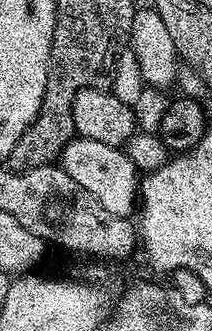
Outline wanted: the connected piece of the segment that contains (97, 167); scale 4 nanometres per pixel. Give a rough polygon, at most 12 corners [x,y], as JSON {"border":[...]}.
{"border":[[76,135],[61,167],[109,214],[136,211],[141,180],[122,147]]}

